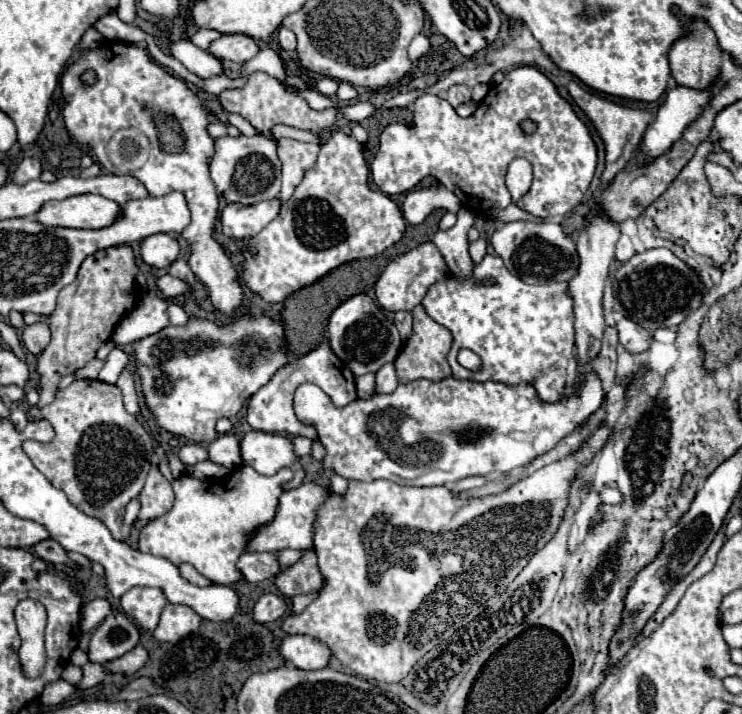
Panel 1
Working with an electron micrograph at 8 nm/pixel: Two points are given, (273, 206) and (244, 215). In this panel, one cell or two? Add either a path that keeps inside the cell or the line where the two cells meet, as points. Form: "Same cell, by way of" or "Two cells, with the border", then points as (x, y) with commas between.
Same cell, by way of (260, 214)

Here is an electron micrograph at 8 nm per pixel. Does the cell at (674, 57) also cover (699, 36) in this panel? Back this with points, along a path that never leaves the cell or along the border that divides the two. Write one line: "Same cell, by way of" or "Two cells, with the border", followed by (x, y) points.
Same cell, by way of (686, 55)

